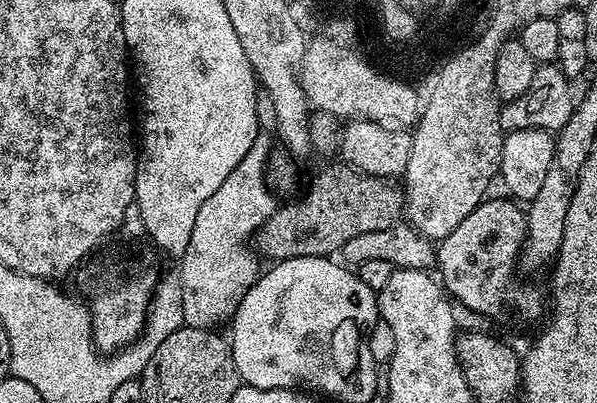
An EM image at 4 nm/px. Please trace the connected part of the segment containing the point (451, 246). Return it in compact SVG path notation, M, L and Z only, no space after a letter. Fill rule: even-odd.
M483 199L451 234L440 240L436 245L436 271L441 272L440 283L458 305L461 303L481 316L501 316L510 308L523 323L529 324L546 315L547 296L529 284L521 285L513 273L519 268L521 245L525 242L526 213L522 209L520 212L512 199L504 199Z

